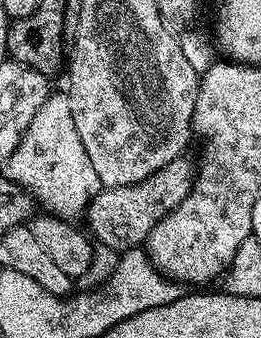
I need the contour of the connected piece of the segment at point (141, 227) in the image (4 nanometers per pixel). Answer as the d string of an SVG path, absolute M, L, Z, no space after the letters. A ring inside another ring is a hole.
M182 156L171 160L171 164L147 176L147 180L139 184L104 187L89 202L89 208L83 215L84 221L89 221L88 233L109 250L124 252L138 249L148 238L151 228L155 228L163 216L170 214L193 191L194 177L194 159L192 162L189 156Z

